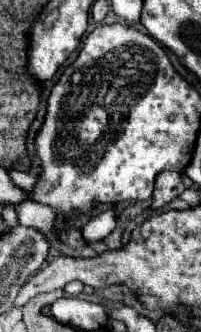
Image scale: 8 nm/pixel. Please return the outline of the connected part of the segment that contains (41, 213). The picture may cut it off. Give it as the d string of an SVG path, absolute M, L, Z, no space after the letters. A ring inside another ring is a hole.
M27 199L16 208L16 214L20 225L39 229L49 240L51 247L55 246L56 249L62 251L65 255L80 258L97 256L97 253L90 246L74 250L58 241L56 234L54 235L53 232L52 222L56 213L52 207Z

